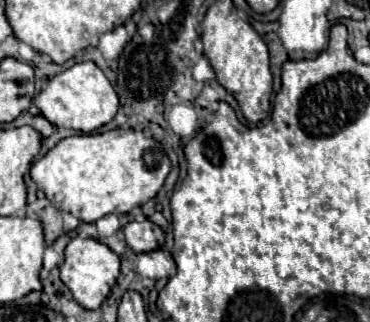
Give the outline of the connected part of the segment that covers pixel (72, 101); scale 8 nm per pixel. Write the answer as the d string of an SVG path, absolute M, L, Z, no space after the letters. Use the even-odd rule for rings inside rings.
M85 61L55 75L49 85L35 97L35 105L39 107L41 115L49 119L55 127L91 133L115 117L119 109L119 97L105 73L93 61Z

